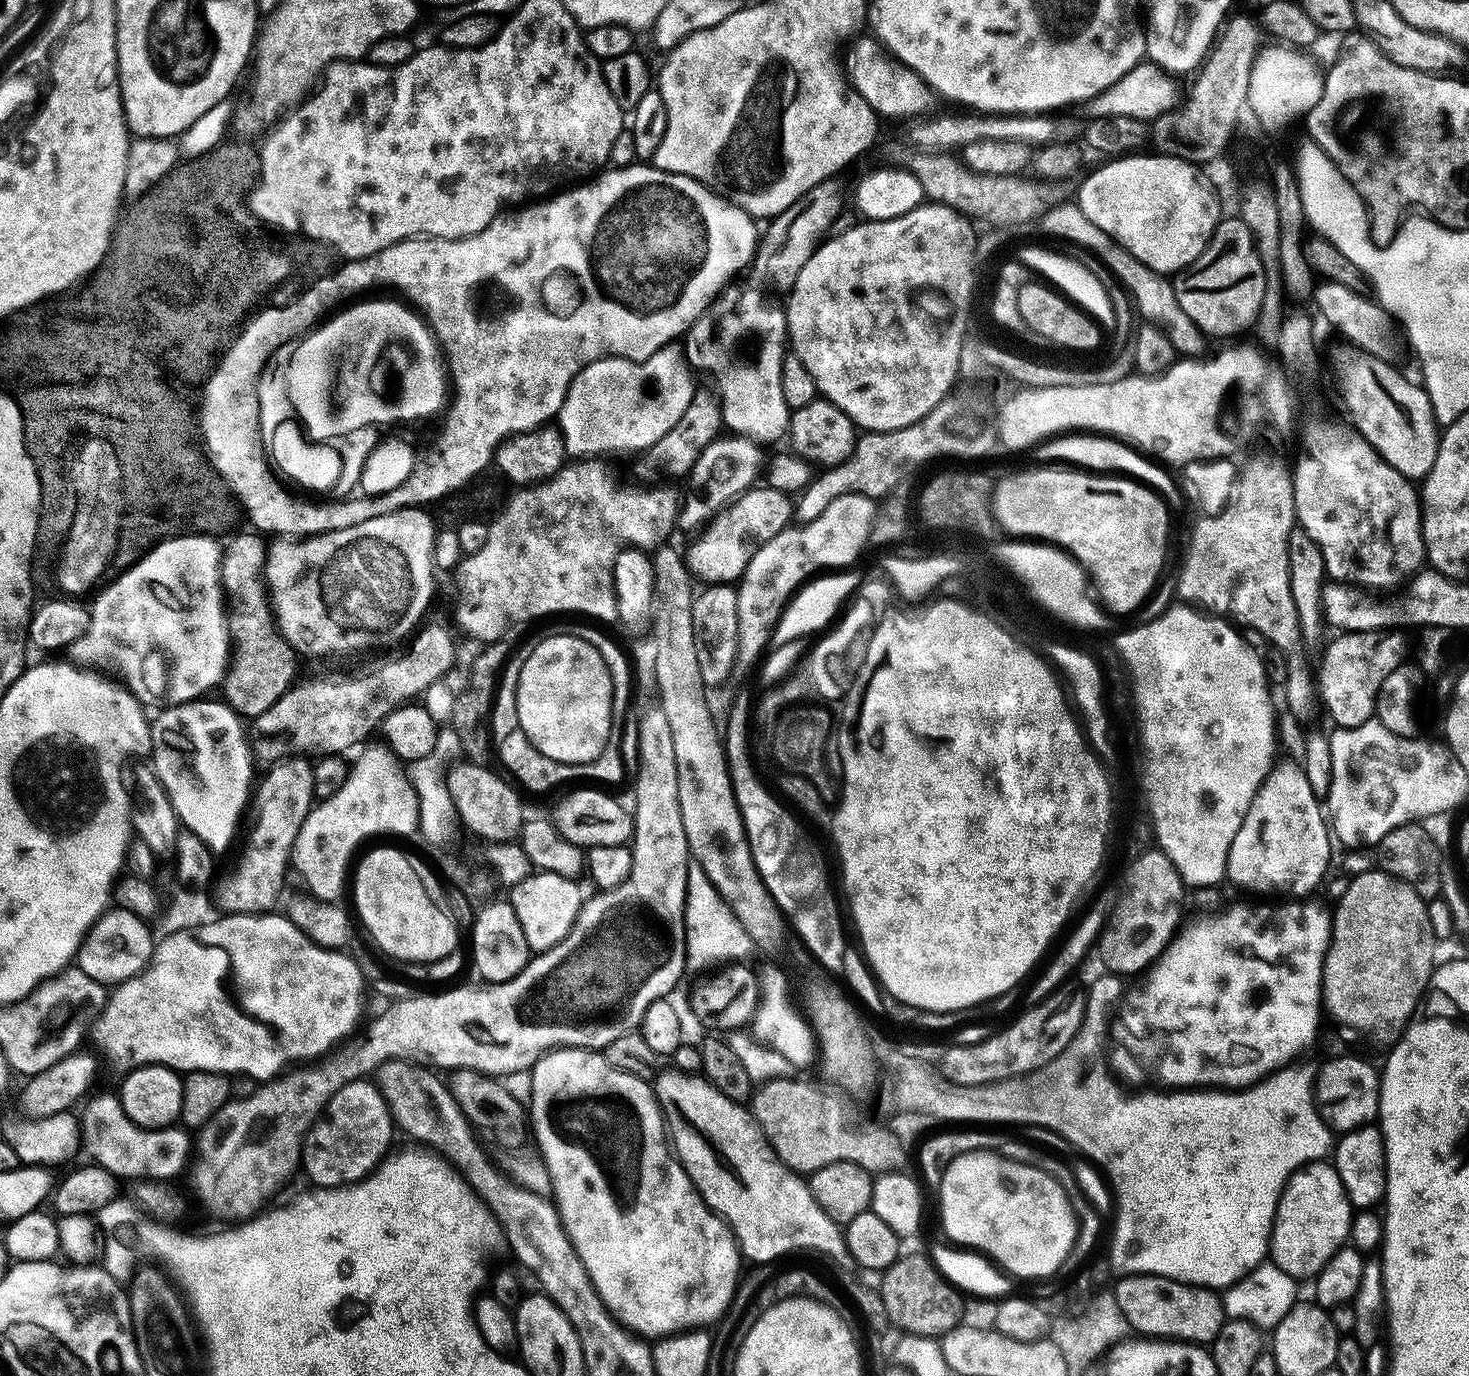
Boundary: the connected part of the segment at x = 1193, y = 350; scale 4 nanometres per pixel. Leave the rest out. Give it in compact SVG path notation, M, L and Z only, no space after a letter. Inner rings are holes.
M1065 202L1045 212L1038 221L1038 227L1048 236L1057 236L1060 240L1069 240L1069 245L1084 248L1095 255L1101 265L1105 264L1125 284L1124 288L1134 301L1139 319L1141 316L1144 322L1162 333L1170 342L1173 351L1184 358L1200 358L1205 355L1203 353L1205 333L1201 332L1200 327L1186 314L1186 310L1178 306L1175 283L1167 275L1150 270L1150 266L1138 262L1138 258L1127 252L1114 237L1098 230L1098 226L1094 226L1094 222L1086 218L1079 203Z

